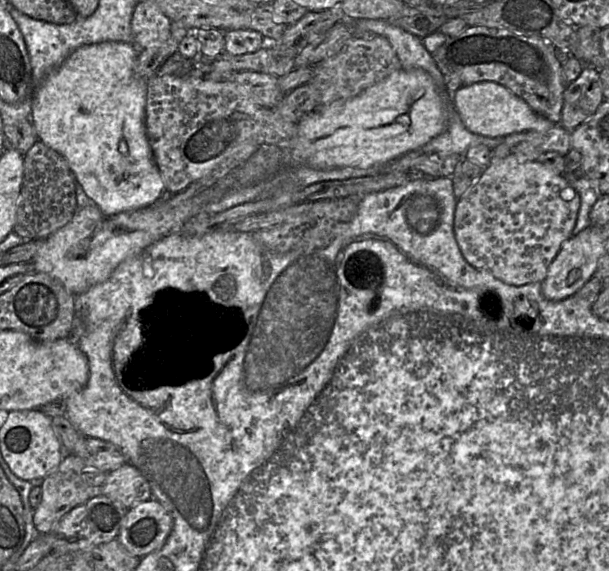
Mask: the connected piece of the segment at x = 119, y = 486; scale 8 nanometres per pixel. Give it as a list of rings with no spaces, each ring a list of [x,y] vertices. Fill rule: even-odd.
[[[130,463],[109,472],[99,491],[113,501],[120,502],[126,508],[132,508],[153,497],[149,481]]]

